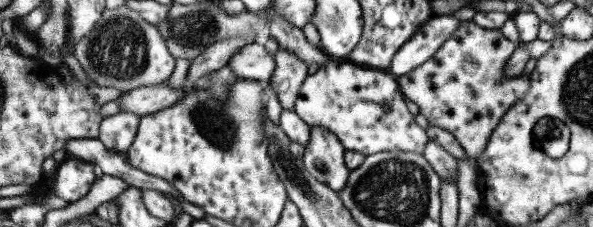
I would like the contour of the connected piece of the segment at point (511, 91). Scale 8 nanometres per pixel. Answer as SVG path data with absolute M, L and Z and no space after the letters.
M471 20L460 21L454 33L434 51L430 59L397 76L396 82L404 99L417 105L418 113L425 117L428 124L450 132L464 154L475 159L484 150L488 136L502 114L528 90L528 73L508 79L502 77L502 68L517 47L517 42L506 39L499 30L480 27Z

